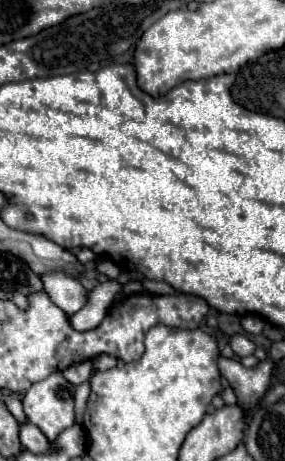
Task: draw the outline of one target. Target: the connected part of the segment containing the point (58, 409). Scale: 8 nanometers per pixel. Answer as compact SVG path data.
M53 372L45 380L35 382L23 396L27 420L49 440L55 440L61 430L75 424L73 390L61 372Z

